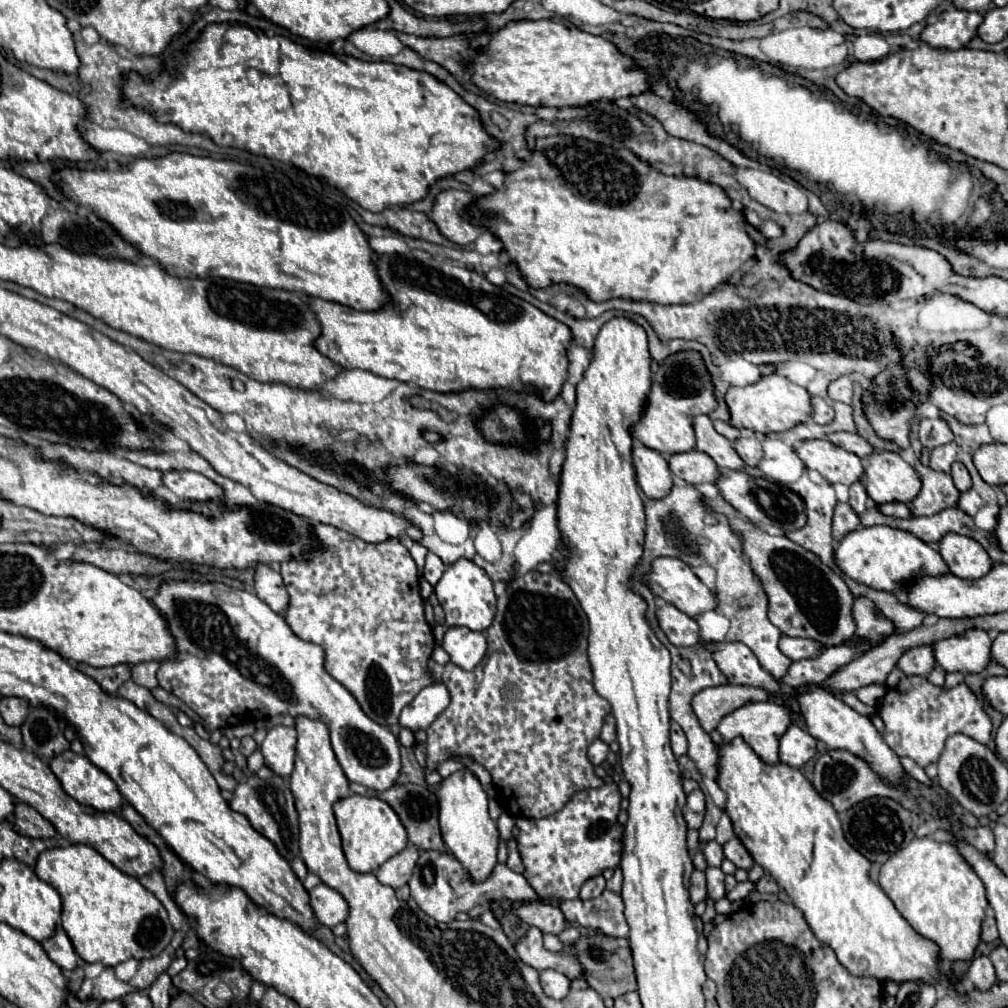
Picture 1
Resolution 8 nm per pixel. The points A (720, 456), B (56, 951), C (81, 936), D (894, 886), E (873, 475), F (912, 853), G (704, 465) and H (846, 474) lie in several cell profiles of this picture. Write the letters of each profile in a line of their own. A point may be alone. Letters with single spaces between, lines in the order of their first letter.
A
B
C
D F
E
G
H

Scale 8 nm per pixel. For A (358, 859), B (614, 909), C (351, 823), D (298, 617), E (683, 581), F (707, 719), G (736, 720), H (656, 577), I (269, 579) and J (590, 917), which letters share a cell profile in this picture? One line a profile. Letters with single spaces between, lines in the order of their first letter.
A C
B J
D
E H
F
G
I

